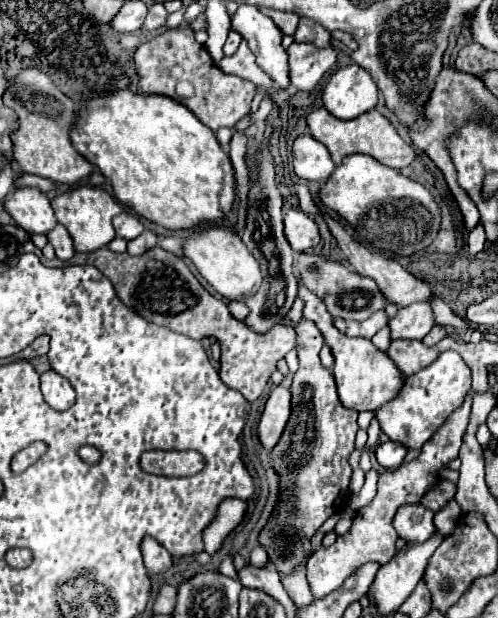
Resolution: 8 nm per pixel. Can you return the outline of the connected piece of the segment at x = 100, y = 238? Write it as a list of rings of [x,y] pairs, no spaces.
[[[84,184],[84,186],[72,188],[68,192],[56,194],[50,200],[50,204],[54,206],[54,216],[58,218],[58,222],[64,224],[66,230],[70,232],[76,252],[94,252],[94,250],[106,246],[114,238],[112,218],[122,212],[122,206],[104,188]]]

